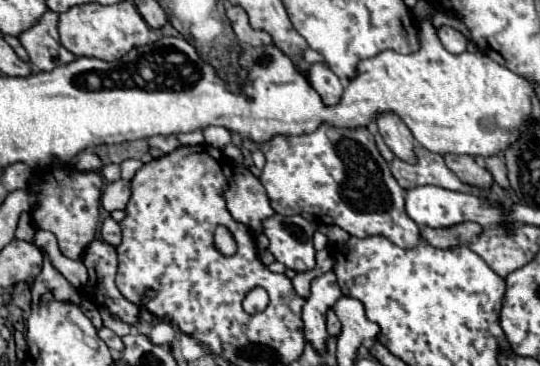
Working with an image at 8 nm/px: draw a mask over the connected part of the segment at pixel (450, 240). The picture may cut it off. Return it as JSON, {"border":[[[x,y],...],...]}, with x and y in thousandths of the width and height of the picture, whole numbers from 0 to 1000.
{"border":[[[861,604],[861,609],[846,609],[839,620],[824,620],[824,626],[783,620],[780,648],[813,680],[828,680],[828,675],[843,675],[843,669],[869,669],[872,653],[883,648],[891,631],[894,631],[891,615]]]}

